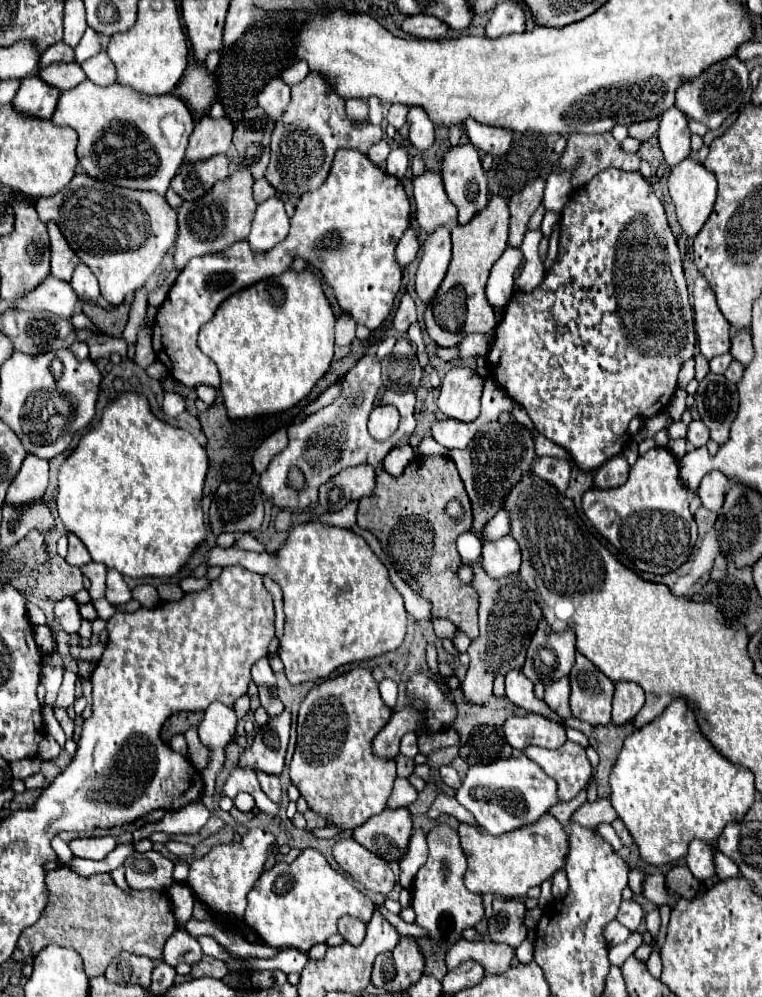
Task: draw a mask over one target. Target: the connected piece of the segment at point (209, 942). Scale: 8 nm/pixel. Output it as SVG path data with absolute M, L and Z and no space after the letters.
M199 936L197 940L199 940L199 944L201 944L201 948L203 948L205 954L209 954L209 956L213 956L217 960L223 960L223 962L227 960L227 954L225 954L223 946L219 942L215 942L211 936Z

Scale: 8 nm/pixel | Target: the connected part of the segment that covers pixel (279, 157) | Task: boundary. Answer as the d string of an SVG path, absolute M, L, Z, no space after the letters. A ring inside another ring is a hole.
M319 72L291 86L291 102L275 122L271 136L271 160L265 170L267 182L289 196L299 198L301 194L315 190L325 182L335 150L355 148L367 154L367 150L383 138L383 128L371 122L353 122L345 114L343 98L335 92L329 80Z

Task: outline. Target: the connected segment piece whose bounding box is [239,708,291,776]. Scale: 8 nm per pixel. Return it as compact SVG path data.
M285 708L279 716L269 718L267 726L255 732L253 744L247 746L239 756L239 766L279 776L283 770L285 750L289 742L289 724L291 724L289 708Z

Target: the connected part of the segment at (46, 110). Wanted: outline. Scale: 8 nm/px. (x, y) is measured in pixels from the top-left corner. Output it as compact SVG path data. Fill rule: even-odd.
M37 76L21 80L21 88L13 100L13 106L23 114L35 114L37 118L49 120L57 106L61 90L49 86Z

